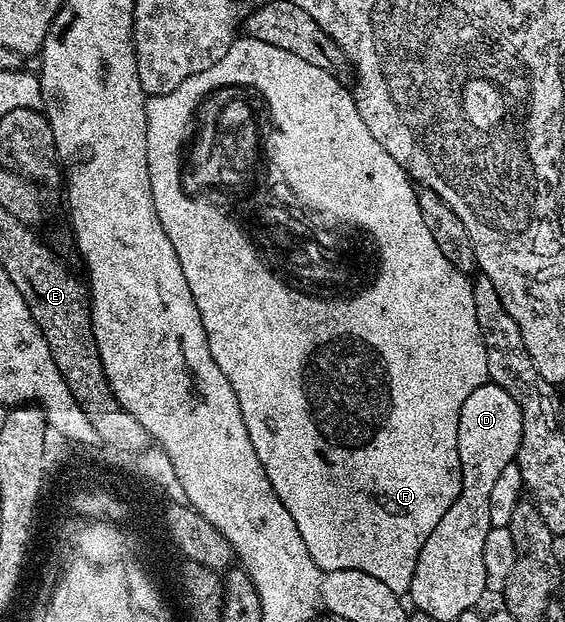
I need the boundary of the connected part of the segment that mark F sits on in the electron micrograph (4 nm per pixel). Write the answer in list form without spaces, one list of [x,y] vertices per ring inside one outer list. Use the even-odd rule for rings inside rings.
[[[247,35],[239,36],[228,47],[224,59],[212,63],[208,71],[200,71],[176,91],[168,91],[168,95],[149,98],[146,102],[146,175],[148,188],[152,191],[154,214],[160,219],[162,235],[176,247],[178,269],[184,271],[186,291],[192,295],[194,308],[200,311],[204,339],[208,343],[210,357],[216,359],[218,372],[224,374],[226,381],[232,383],[234,403],[240,407],[242,427],[248,433],[250,445],[256,449],[256,459],[260,468],[266,472],[266,483],[272,487],[275,498],[288,511],[290,524],[296,527],[298,539],[304,543],[306,556],[312,559],[316,567],[328,573],[366,573],[370,580],[384,583],[388,591],[396,595],[409,594],[413,571],[416,569],[417,556],[420,555],[428,535],[434,531],[441,516],[448,511],[457,496],[460,495],[461,465],[457,457],[457,421],[461,404],[472,391],[488,381],[486,376],[486,352],[480,335],[480,327],[476,323],[476,311],[472,299],[472,281],[462,273],[444,255],[440,255],[440,247],[432,240],[428,227],[424,227],[424,219],[420,219],[418,194],[411,178],[372,139],[372,131],[364,127],[364,119],[360,119],[358,108],[354,106],[353,96],[342,90],[343,82],[334,74],[320,67],[306,63],[289,51],[272,47],[269,43]],[[230,83],[230,105],[234,103],[250,103],[250,127],[254,137],[268,137],[266,149],[254,149],[254,159],[248,171],[238,173],[236,165],[230,169],[230,179],[224,175],[202,175],[202,181],[216,183],[178,183],[177,160],[178,145],[186,129],[190,109],[198,109],[198,99],[210,87],[228,89]],[[264,203],[270,207],[288,205],[302,207],[310,205],[328,221],[347,221],[366,226],[370,233],[364,235],[354,263],[346,263],[346,269],[336,269],[322,253],[316,253],[308,263],[298,263],[290,255],[286,261],[274,267],[272,259],[260,259],[252,250],[252,233],[260,231],[260,219],[264,217]]]

